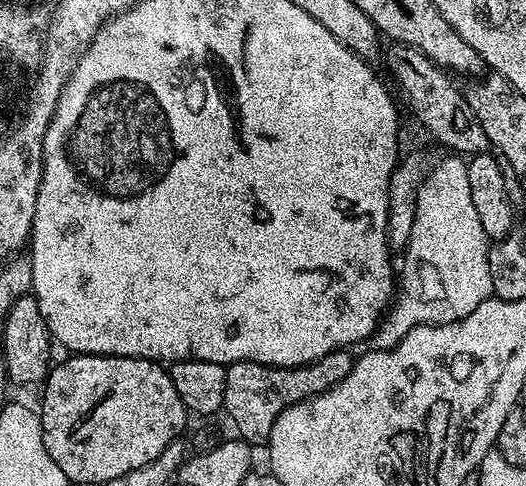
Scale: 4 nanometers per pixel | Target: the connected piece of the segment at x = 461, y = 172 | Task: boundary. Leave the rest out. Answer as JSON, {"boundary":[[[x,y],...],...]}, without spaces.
{"boundary":[[[448,155],[445,161],[431,166],[428,176],[420,185],[416,196],[416,214],[414,215],[414,229],[410,231],[408,248],[412,253],[434,253],[432,257],[432,271],[436,271],[432,285],[406,285],[406,289],[398,289],[398,296],[389,304],[386,312],[380,318],[380,324],[368,337],[368,349],[393,349],[410,335],[419,325],[445,325],[461,321],[474,307],[492,296],[490,283],[490,263],[488,262],[488,246],[490,238],[484,234],[486,221],[478,217],[471,199],[471,187],[467,174],[468,162],[463,156]]]}

